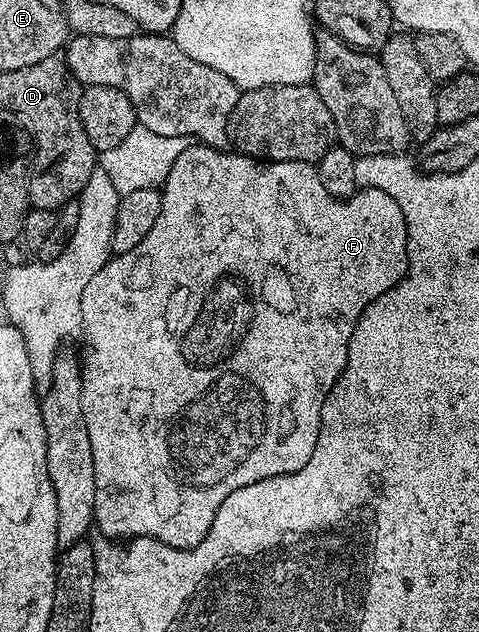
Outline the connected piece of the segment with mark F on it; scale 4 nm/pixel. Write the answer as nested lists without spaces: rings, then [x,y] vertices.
[[[201,143],[187,144],[186,150],[172,163],[172,171],[168,171],[166,184],[161,186],[162,206],[160,207],[160,219],[154,221],[152,231],[132,251],[111,256],[96,275],[92,275],[88,287],[84,287],[84,295],[80,298],[80,315],[82,316],[82,353],[80,352],[80,364],[82,366],[82,406],[84,407],[84,423],[88,423],[88,439],[92,443],[92,463],[96,475],[96,499],[94,500],[94,525],[101,536],[111,539],[129,539],[131,537],[151,537],[160,539],[168,547],[177,549],[195,549],[206,535],[212,523],[216,519],[216,511],[220,511],[220,503],[232,495],[232,491],[240,491],[240,487],[248,487],[248,483],[256,483],[260,479],[269,477],[285,477],[291,473],[299,473],[312,459],[312,451],[316,451],[316,439],[320,435],[320,411],[324,407],[324,399],[332,391],[332,387],[340,379],[340,375],[346,366],[348,359],[348,347],[354,334],[356,323],[360,315],[366,310],[372,301],[380,295],[384,295],[392,287],[396,287],[406,278],[406,220],[404,211],[388,195],[379,189],[359,188],[353,195],[345,199],[328,195],[324,191],[324,183],[320,183],[320,175],[317,168],[309,161],[264,161],[256,157],[247,157],[244,153],[227,151],[226,149],[214,149],[210,145]]]

